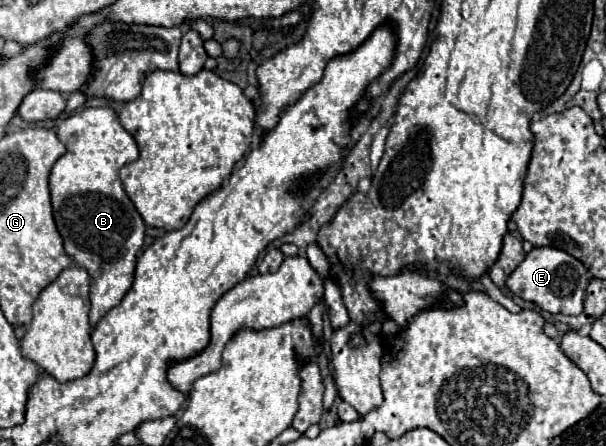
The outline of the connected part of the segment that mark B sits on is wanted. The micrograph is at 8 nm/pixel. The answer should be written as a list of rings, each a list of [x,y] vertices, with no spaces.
[[[86,108],[76,112],[74,116],[66,118],[58,130],[58,140],[66,146],[66,154],[60,156],[50,174],[50,194],[52,194],[52,208],[58,232],[64,240],[66,254],[74,260],[76,266],[84,268],[90,274],[90,324],[96,322],[114,306],[118,306],[124,294],[132,288],[132,278],[136,270],[136,254],[144,244],[146,224],[138,210],[134,208],[132,200],[126,196],[122,182],[118,178],[118,170],[138,158],[138,146],[134,138],[122,128],[118,116],[112,108]]]

